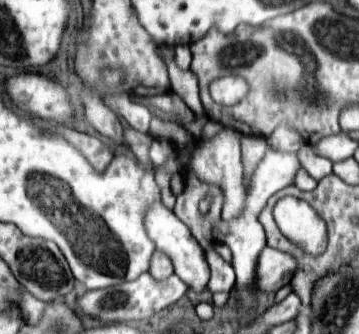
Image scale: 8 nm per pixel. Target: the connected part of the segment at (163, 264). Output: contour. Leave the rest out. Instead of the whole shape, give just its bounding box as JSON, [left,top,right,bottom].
[149,252,173,280]

